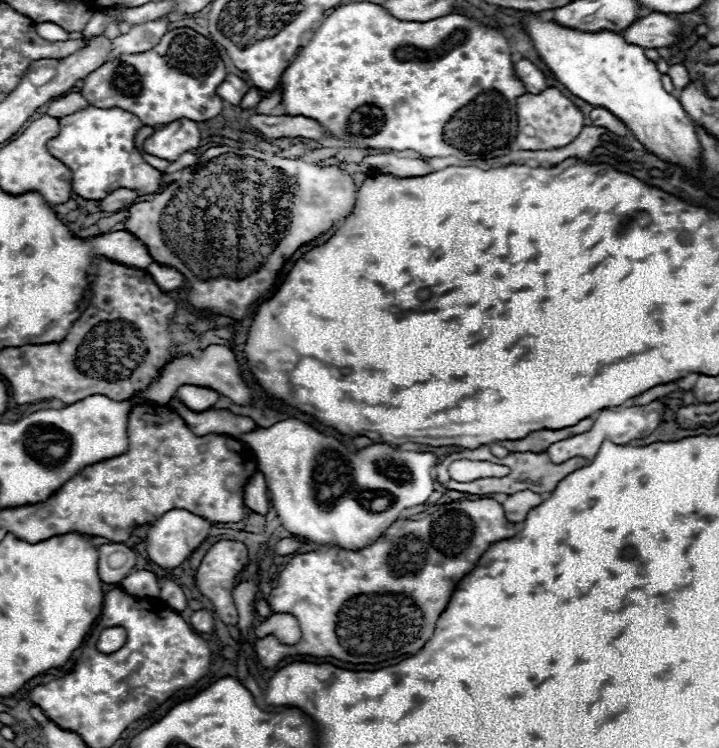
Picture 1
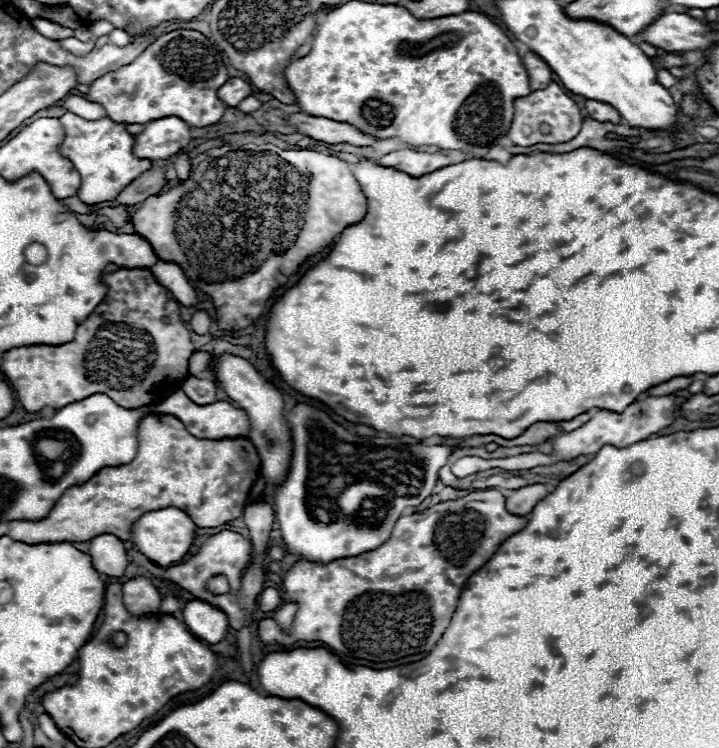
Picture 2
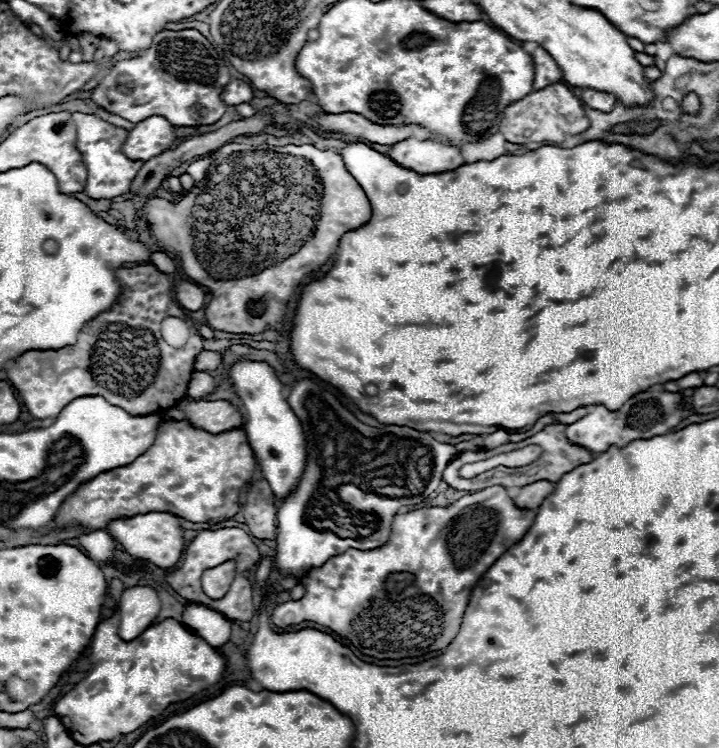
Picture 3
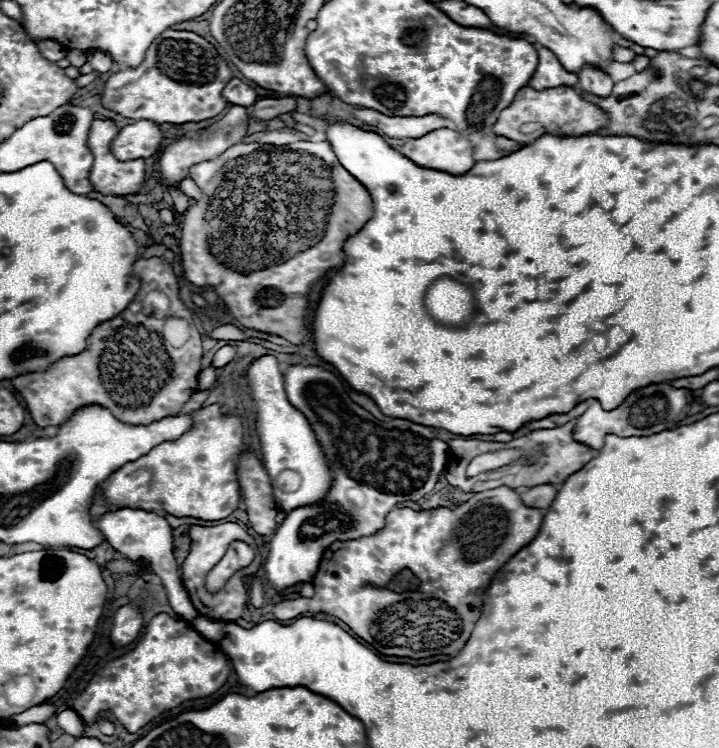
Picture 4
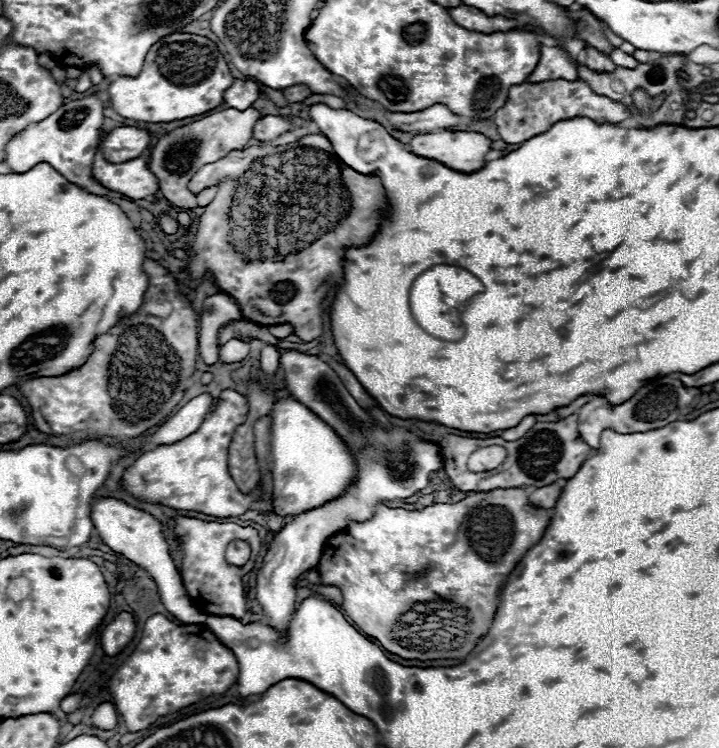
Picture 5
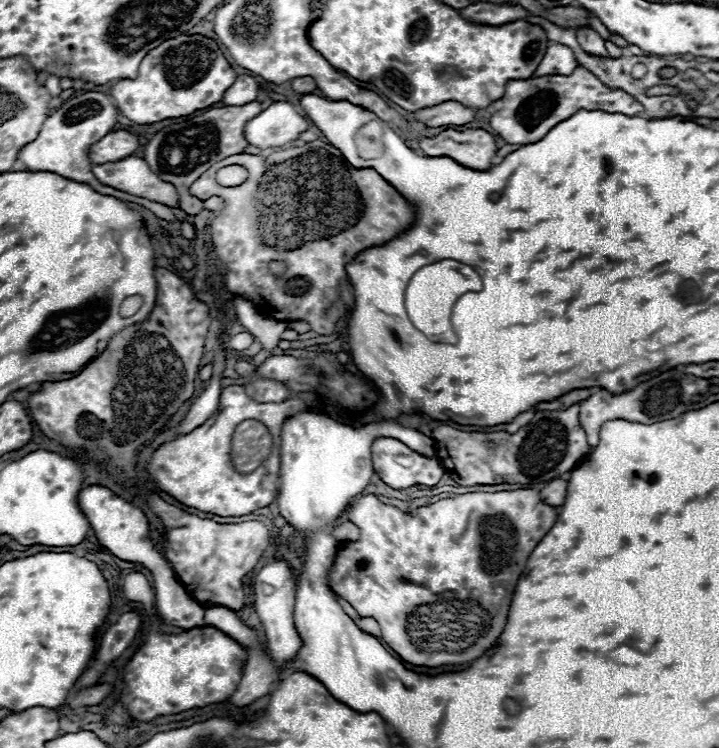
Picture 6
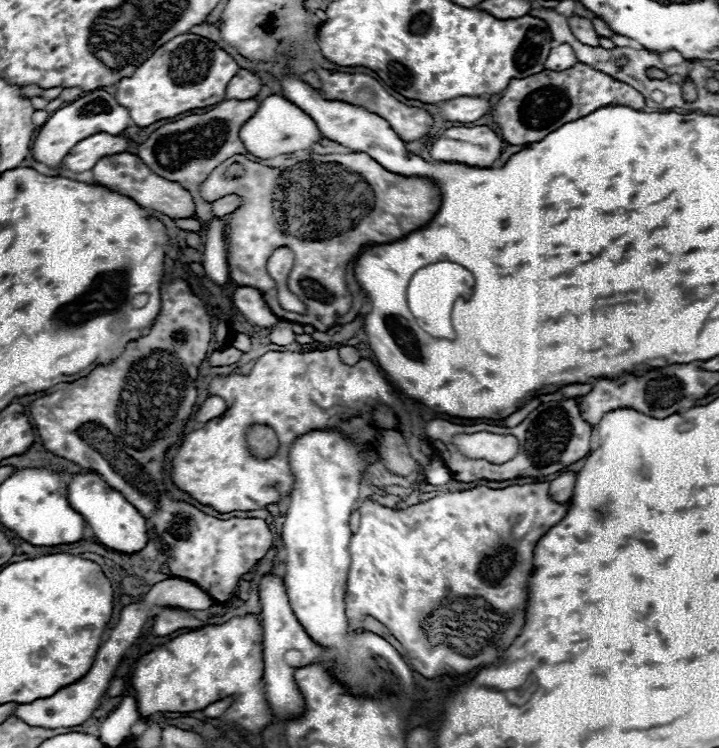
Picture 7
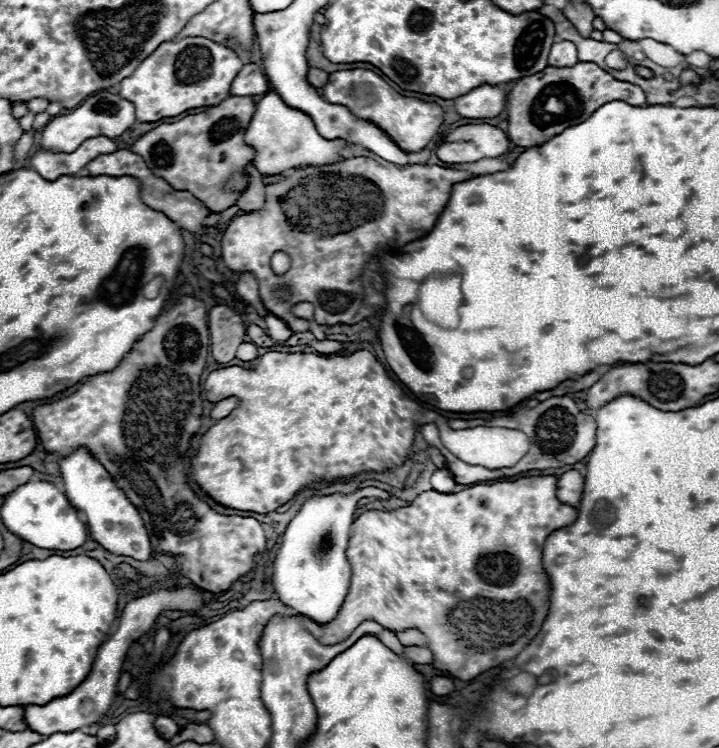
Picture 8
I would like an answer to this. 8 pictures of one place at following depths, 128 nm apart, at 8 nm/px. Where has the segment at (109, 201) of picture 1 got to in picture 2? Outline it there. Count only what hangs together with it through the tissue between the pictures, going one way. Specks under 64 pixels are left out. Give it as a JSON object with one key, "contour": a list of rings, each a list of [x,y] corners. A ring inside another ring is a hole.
{"contour":[[[154,160],[152,168],[148,172],[144,172],[142,176],[138,176],[132,184],[128,184],[120,192],[116,202],[122,206],[132,206],[132,204],[146,200],[148,196],[158,194],[162,190],[162,186],[166,184],[166,174],[164,174],[164,168],[160,164],[162,164],[162,160]]]}

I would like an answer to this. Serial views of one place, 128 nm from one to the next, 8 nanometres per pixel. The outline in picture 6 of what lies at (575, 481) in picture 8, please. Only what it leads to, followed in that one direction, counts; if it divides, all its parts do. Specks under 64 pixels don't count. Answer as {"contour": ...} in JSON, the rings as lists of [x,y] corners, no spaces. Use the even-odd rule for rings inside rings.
{"contour":[[[556,478],[556,480],[552,480],[550,484],[546,484],[546,486],[540,490],[540,498],[542,498],[544,504],[548,504],[548,506],[560,506],[560,504],[564,504],[566,488],[568,488],[568,482],[562,480],[562,478]]]}

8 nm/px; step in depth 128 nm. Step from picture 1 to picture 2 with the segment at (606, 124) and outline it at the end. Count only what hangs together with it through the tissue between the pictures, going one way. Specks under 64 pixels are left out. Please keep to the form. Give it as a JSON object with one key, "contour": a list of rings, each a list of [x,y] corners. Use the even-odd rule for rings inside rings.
{"contour":[[[586,100],[586,110],[588,110],[588,116],[592,116],[594,120],[620,124],[620,114],[618,114],[618,110],[612,108],[610,104],[596,102],[596,100]]]}

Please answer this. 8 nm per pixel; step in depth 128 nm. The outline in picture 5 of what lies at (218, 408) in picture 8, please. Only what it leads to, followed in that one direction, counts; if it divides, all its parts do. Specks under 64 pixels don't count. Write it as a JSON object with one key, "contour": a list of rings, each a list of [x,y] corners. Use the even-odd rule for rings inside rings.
{"contour":[[[200,394],[196,398],[192,398],[184,408],[180,408],[168,422],[164,422],[154,434],[150,434],[140,446],[138,450],[142,452],[144,446],[154,444],[174,444],[178,440],[182,440],[184,436],[190,436],[192,432],[196,432],[200,428],[200,424],[204,422],[210,404],[212,404],[212,396],[210,394]]]}

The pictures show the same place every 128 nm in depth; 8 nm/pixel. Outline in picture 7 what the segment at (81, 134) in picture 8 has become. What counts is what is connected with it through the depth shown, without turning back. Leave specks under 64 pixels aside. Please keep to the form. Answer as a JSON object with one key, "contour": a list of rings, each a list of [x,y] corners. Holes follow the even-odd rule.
{"contour":[[[94,90],[88,92],[84,96],[80,96],[78,100],[66,104],[64,108],[56,110],[38,130],[34,144],[32,144],[32,156],[36,162],[48,166],[48,168],[58,168],[64,160],[64,156],[68,156],[68,152],[84,138],[100,134],[100,132],[108,132],[112,136],[118,136],[122,130],[126,130],[132,124],[130,114],[124,106],[120,106],[116,102],[116,98],[104,90]]]}

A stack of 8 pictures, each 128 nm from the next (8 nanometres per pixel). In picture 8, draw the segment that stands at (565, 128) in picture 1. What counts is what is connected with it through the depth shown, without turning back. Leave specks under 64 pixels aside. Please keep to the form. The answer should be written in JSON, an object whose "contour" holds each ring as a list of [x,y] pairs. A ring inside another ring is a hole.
{"contour":[[[578,62],[572,68],[548,66],[534,76],[520,78],[508,92],[508,100],[506,100],[508,132],[506,134],[508,134],[510,142],[514,142],[516,146],[524,146],[524,148],[538,146],[538,144],[544,144],[546,140],[550,140],[552,136],[556,136],[558,132],[562,132],[564,128],[584,122],[596,108],[600,108],[602,104],[612,102],[612,100],[624,100],[632,106],[644,106],[646,94],[642,88],[638,88],[630,82],[612,78],[608,72],[604,72],[600,66],[596,66],[592,62]],[[550,96],[556,96],[566,102],[566,106],[568,106],[566,114],[550,114],[544,110],[544,104]]]}

